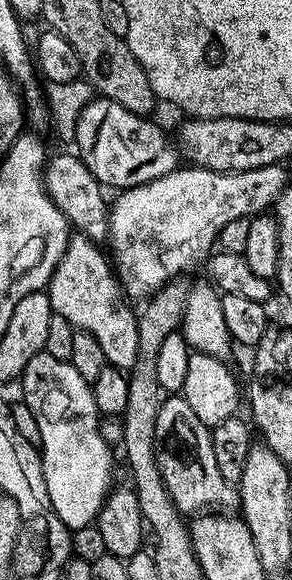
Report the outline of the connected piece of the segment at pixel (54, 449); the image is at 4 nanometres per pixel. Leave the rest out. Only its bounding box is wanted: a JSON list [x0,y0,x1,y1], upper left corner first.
[20,351,115,532]

